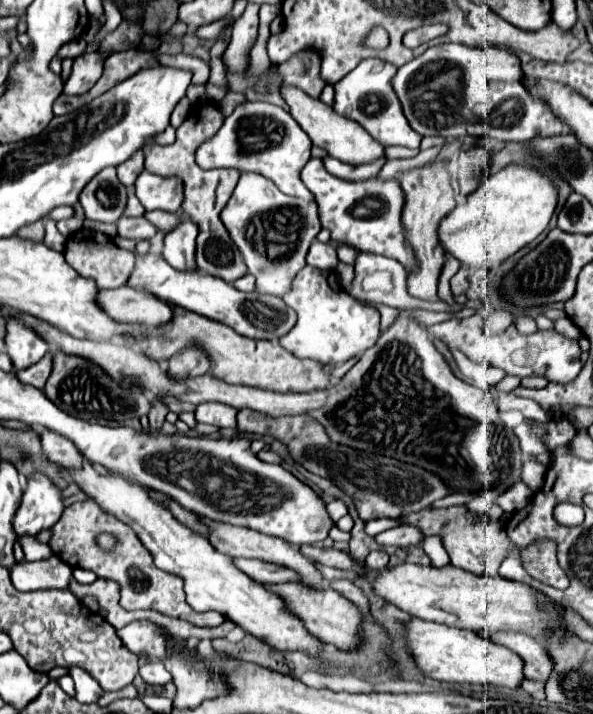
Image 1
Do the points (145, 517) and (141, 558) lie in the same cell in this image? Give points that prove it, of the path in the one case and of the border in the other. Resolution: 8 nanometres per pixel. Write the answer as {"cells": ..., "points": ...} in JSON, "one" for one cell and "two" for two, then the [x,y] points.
{"cells":"two","points":[[107,511],[110,514],[116,515],[116,518],[128,523],[136,531],[142,544],[152,553],[155,565],[158,568],[177,575]]}

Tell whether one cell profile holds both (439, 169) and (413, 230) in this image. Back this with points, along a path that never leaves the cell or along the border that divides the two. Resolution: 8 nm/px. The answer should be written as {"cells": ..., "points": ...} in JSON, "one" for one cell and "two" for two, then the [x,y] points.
{"cells":"one","points":[[421,220]]}

